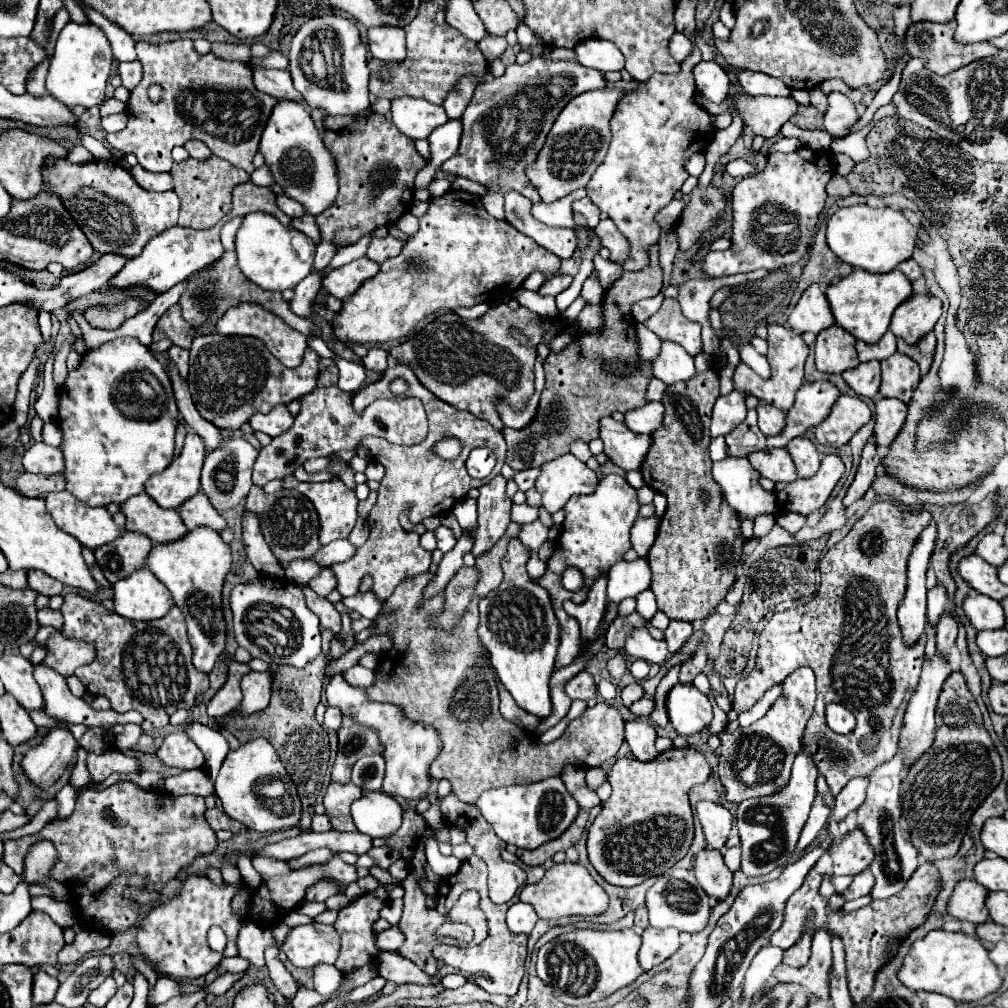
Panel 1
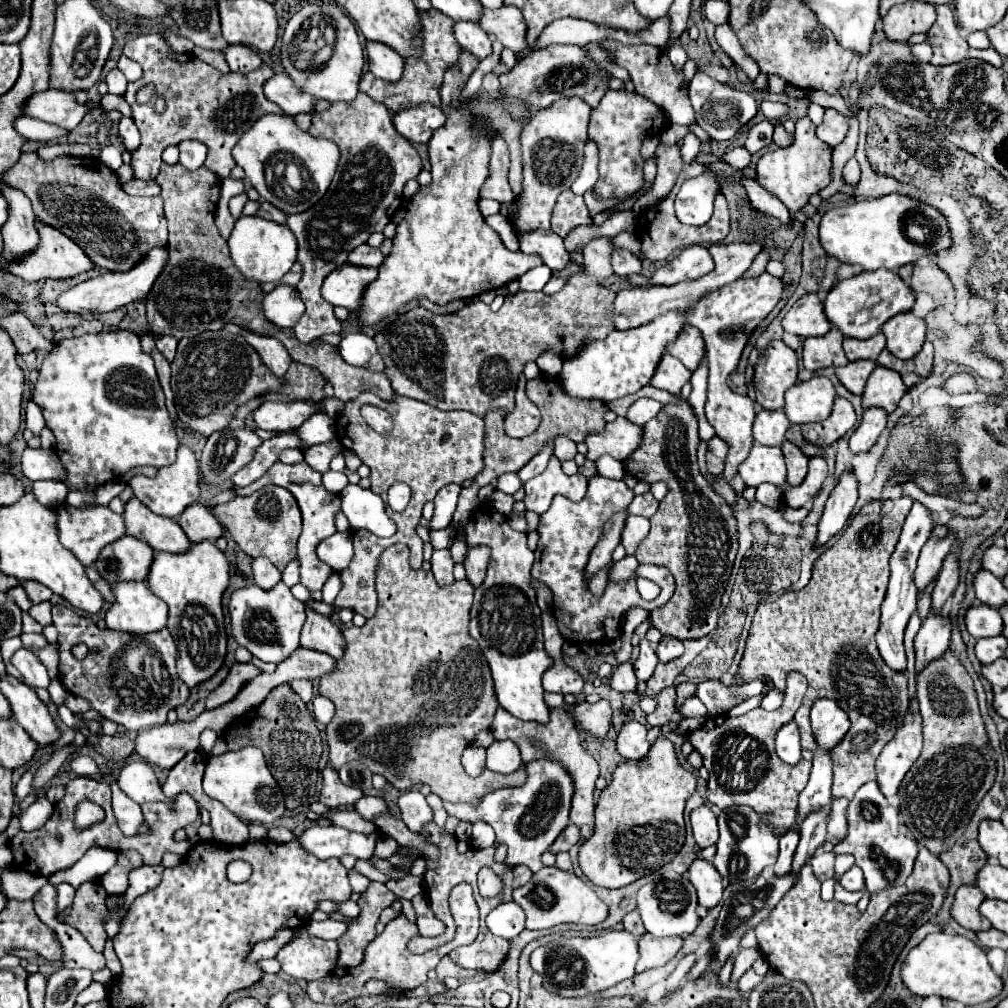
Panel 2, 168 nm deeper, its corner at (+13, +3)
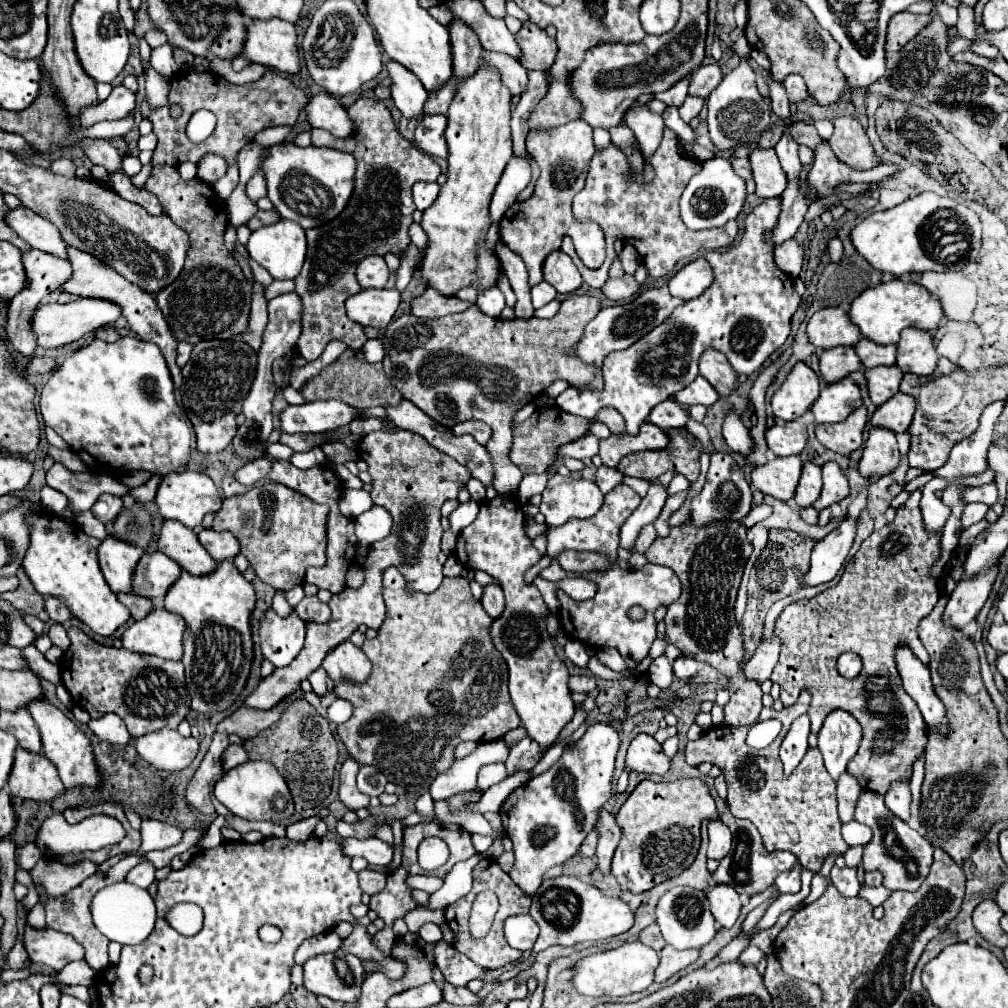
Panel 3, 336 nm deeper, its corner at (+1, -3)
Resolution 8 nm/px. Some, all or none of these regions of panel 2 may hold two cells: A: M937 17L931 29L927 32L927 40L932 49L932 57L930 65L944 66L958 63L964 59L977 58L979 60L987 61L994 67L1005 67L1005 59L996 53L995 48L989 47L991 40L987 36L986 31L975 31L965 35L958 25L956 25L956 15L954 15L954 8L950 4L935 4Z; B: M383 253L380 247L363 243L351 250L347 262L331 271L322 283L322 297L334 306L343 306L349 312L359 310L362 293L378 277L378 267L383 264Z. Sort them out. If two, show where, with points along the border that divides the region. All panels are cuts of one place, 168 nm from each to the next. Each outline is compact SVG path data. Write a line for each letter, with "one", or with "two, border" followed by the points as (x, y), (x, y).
A: two, border (966, 35), (965, 39), (972, 47), (988, 47)
B: two, border (347, 262), (362, 265), (377, 269)

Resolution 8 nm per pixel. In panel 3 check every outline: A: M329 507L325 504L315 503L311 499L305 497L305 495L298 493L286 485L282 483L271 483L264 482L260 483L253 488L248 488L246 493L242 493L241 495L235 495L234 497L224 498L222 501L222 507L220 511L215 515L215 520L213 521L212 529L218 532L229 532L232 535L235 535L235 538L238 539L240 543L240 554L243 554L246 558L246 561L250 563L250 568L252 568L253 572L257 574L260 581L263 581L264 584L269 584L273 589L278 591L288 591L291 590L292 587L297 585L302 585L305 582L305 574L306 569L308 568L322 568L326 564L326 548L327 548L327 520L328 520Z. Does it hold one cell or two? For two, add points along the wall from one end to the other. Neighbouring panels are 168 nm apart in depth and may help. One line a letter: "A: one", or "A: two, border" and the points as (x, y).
A: one

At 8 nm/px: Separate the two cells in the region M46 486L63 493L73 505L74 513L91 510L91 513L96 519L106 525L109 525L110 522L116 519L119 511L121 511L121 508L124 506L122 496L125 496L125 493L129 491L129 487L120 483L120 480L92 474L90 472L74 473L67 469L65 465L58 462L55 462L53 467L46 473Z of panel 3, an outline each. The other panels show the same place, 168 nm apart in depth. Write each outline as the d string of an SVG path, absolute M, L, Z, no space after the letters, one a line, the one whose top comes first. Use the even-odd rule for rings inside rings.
M58 462L46 473L46 486L63 493L73 505L74 513L91 510L102 493L125 496L129 491L120 480L90 472L74 473Z
M102 493L91 507L91 513L101 523L109 525L116 519L119 511L123 508L122 496L115 496L109 493Z

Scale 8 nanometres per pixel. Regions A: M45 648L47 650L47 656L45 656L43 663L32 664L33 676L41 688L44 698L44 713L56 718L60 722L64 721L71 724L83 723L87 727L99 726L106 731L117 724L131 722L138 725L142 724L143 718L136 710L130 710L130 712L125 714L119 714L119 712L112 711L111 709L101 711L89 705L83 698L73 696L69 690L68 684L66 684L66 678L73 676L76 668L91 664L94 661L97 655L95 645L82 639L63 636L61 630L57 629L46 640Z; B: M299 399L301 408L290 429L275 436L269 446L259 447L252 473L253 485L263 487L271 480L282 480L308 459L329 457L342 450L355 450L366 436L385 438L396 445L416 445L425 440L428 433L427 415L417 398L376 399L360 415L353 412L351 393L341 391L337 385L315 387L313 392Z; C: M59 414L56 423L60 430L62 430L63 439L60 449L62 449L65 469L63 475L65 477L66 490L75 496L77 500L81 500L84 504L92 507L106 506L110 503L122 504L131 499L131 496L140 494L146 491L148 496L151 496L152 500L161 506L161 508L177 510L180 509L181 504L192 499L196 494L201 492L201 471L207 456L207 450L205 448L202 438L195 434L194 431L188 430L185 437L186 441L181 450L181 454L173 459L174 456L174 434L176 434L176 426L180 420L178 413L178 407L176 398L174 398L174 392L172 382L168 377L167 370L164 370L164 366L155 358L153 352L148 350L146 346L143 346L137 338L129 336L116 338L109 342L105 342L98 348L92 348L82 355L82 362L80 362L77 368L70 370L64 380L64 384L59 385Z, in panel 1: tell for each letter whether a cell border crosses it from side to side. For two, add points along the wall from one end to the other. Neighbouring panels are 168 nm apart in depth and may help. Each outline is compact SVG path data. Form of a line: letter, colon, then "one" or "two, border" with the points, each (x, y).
A: two, border (42, 663), (53, 667), (65, 678)
B: one
C: two, border (173, 459), (166, 467), (154, 473), (143, 484), (145, 490)

